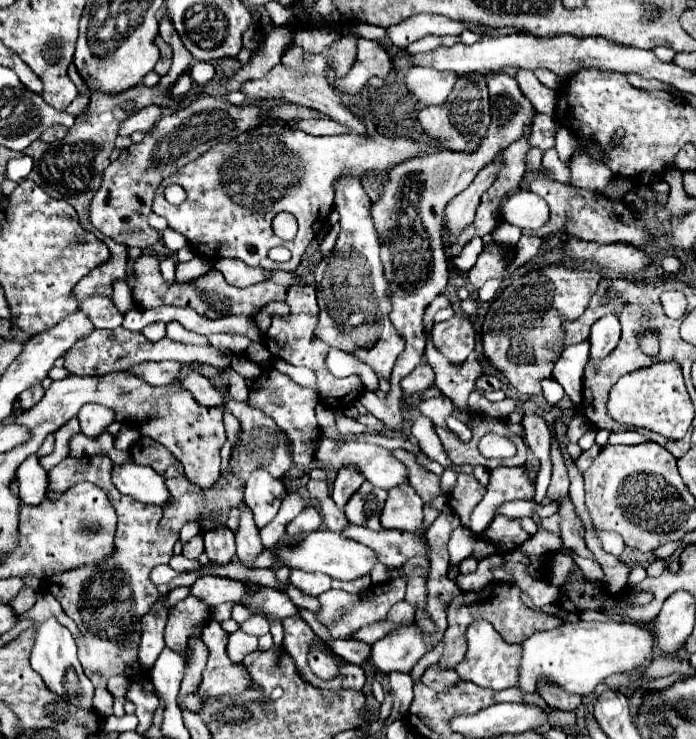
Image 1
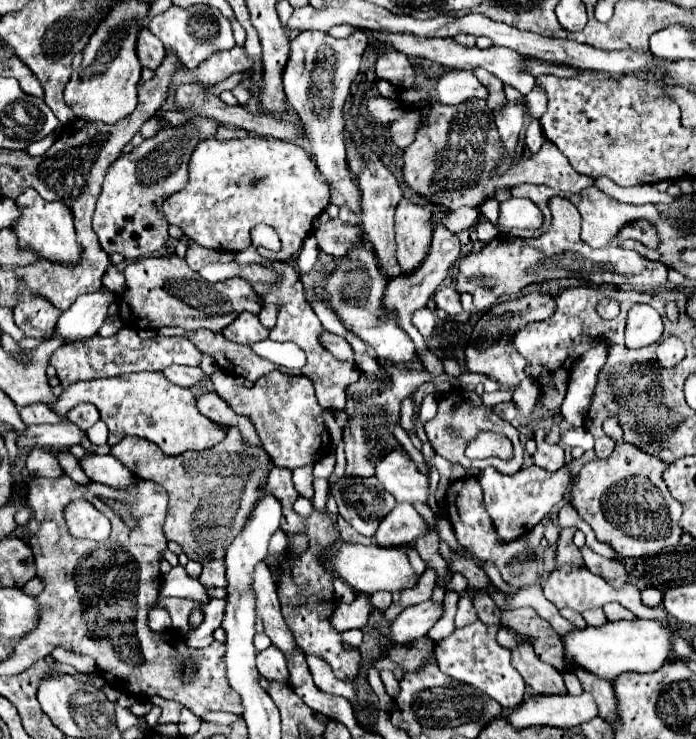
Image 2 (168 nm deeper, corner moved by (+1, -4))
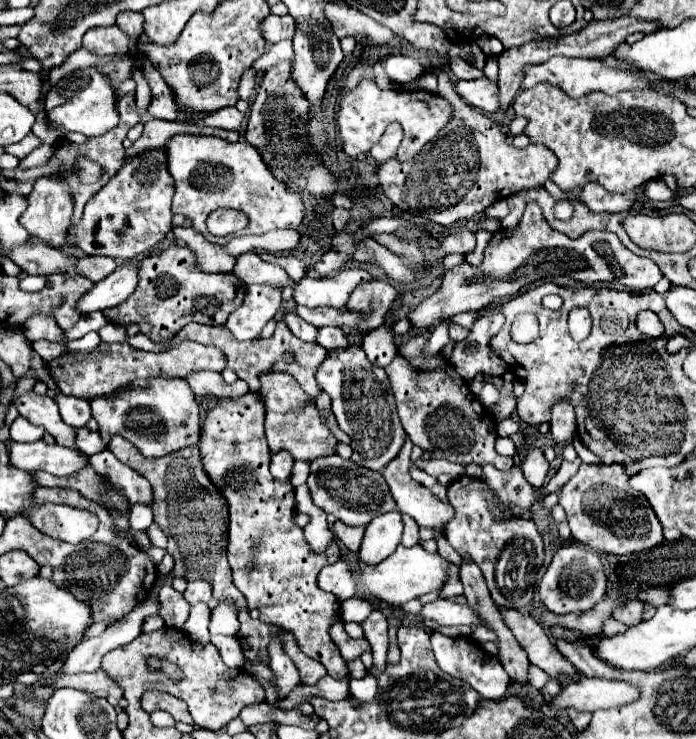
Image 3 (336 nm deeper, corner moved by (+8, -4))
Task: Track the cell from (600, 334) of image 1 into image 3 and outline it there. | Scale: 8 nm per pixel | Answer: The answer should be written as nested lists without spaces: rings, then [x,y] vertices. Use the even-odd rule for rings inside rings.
[[[560,400],[552,406],[550,428],[554,442],[570,442],[576,436],[576,414],[568,400]]]

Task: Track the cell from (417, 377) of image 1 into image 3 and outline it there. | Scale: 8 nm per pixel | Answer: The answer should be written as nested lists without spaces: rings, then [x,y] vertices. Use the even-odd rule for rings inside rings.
[[[406,438],[400,454],[382,470],[382,476],[396,500],[396,506],[402,514],[412,516],[418,526],[434,528],[446,524],[454,516],[454,508],[450,504],[442,504],[428,488],[412,480],[408,474],[412,440]]]

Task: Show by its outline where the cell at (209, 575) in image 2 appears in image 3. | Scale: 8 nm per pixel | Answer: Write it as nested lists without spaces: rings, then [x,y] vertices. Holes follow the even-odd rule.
[[[192,580],[188,582],[188,588],[184,592],[184,598],[192,604],[192,602],[210,602],[212,598],[212,584],[206,582],[206,580]]]

